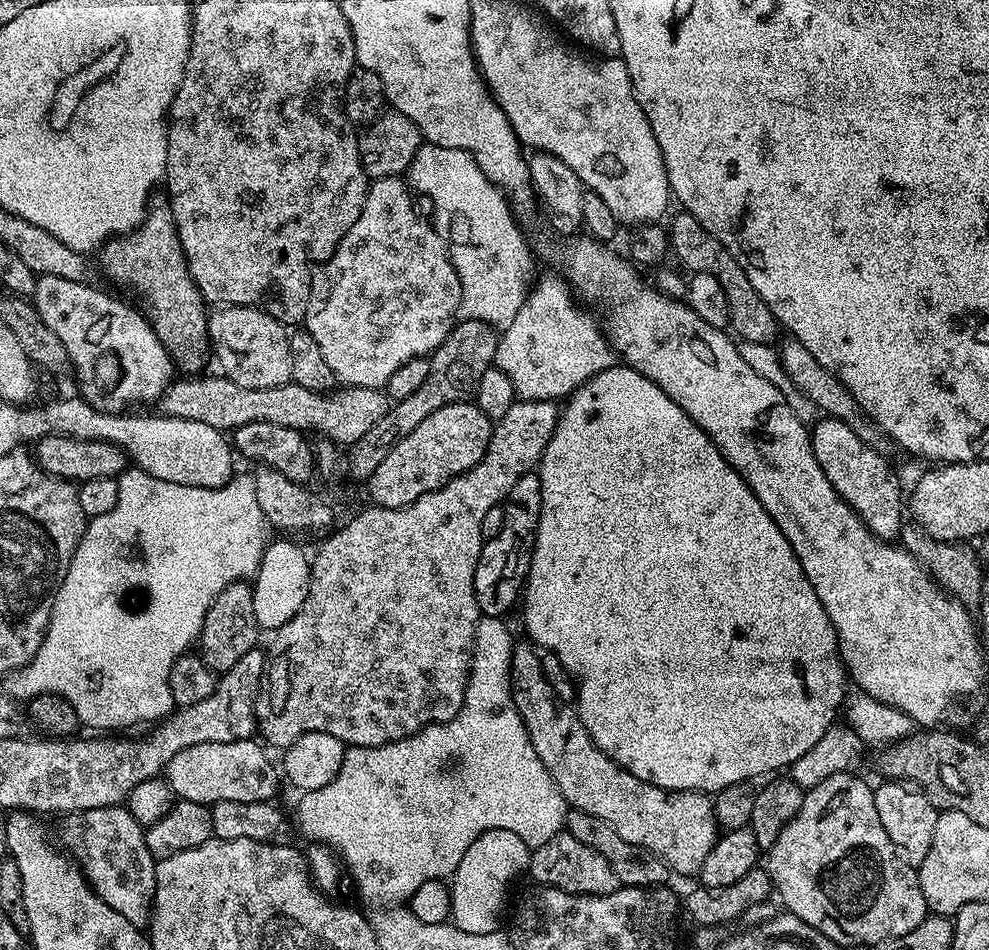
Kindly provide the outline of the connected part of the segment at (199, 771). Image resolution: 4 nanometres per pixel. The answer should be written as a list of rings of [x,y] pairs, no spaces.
[[[255,739],[239,740],[238,742],[202,742],[198,746],[178,750],[178,754],[174,754],[174,758],[170,758],[170,762],[164,767],[162,776],[171,786],[173,797],[181,800],[209,806],[216,804],[219,800],[229,800],[230,802],[271,801],[276,787],[282,784],[282,776],[277,765],[276,768],[272,765],[267,751],[269,752],[269,749]]]

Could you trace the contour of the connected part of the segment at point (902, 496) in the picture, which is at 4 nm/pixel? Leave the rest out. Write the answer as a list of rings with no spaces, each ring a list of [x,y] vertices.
[[[820,418],[811,425],[810,435],[814,458],[822,466],[822,474],[830,478],[830,486],[855,510],[858,518],[879,540],[892,542],[899,537],[906,523],[906,492],[900,489],[900,480],[888,465],[888,456],[871,448],[846,422]]]

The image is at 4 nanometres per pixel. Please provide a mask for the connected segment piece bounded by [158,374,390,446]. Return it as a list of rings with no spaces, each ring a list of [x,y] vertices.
[[[196,374],[191,378],[173,379],[160,395],[159,411],[165,416],[190,422],[206,422],[206,426],[214,426],[225,434],[250,422],[274,422],[278,426],[307,430],[309,433],[321,432],[325,441],[337,446],[349,446],[382,419],[390,407],[387,395],[378,388],[337,386],[315,392],[312,388],[291,382],[273,388],[247,388],[238,386],[238,382],[223,374],[208,375]]]

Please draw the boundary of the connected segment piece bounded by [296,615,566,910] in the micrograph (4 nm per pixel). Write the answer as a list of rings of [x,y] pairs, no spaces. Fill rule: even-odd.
[[[481,615],[476,623],[476,636],[472,639],[472,670],[468,673],[468,689],[464,692],[464,701],[454,718],[450,718],[445,724],[428,724],[413,736],[407,736],[401,740],[395,740],[384,744],[380,748],[354,748],[349,747],[344,754],[342,768],[328,786],[322,786],[322,790],[303,793],[296,804],[296,820],[300,828],[309,837],[309,841],[328,845],[333,852],[338,854],[343,867],[352,875],[360,896],[368,904],[381,904],[381,909],[395,909],[397,906],[408,902],[415,891],[424,882],[437,879],[442,873],[452,874],[459,862],[462,861],[463,852],[484,831],[510,830],[518,834],[519,838],[529,846],[535,846],[542,842],[548,842],[554,834],[560,832],[566,824],[566,805],[564,796],[556,789],[556,784],[550,778],[546,766],[542,766],[542,758],[534,754],[534,746],[528,737],[528,731],[524,725],[524,719],[518,714],[516,702],[512,697],[512,649],[514,639],[508,629],[507,619],[499,616]],[[453,760],[460,764],[460,768],[452,768],[444,772],[444,767]]]

